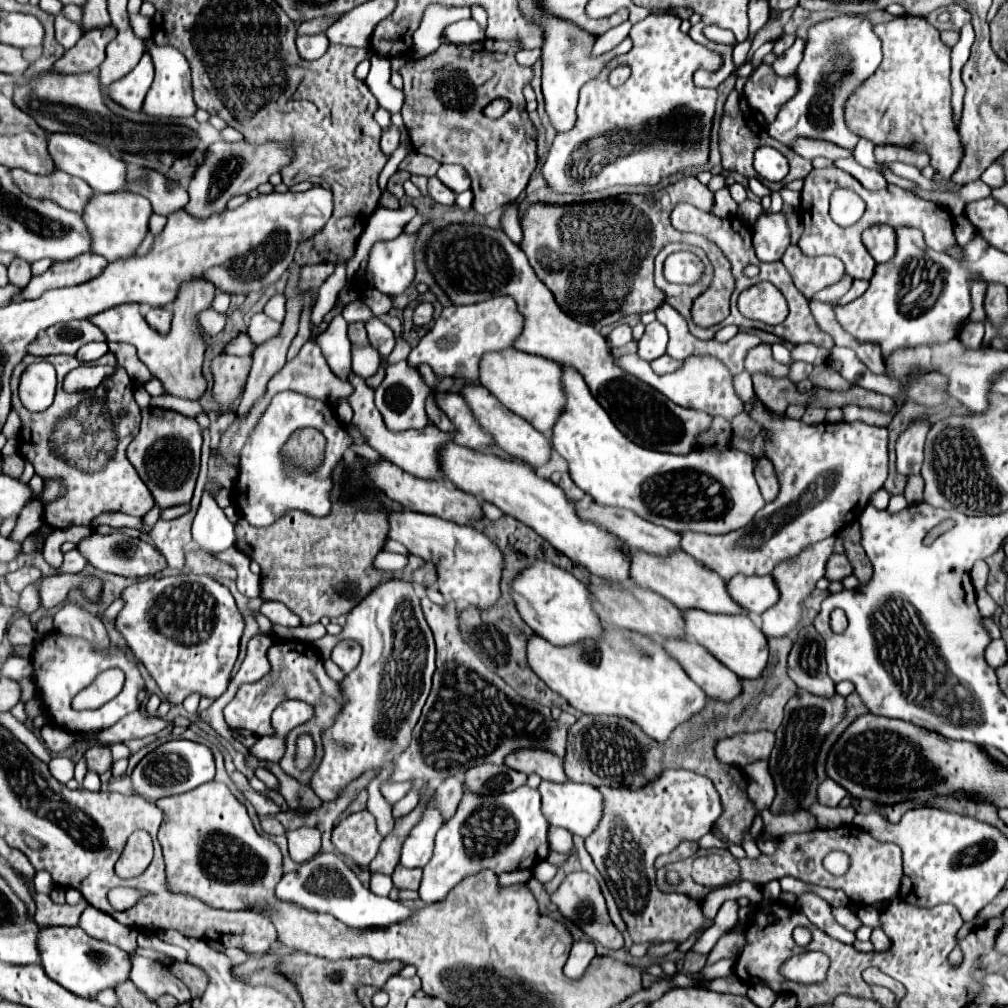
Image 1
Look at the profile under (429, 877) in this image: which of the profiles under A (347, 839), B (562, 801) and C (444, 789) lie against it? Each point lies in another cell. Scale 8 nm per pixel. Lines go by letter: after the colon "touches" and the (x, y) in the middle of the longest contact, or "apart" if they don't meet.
A: apart
B: touches (541, 808)
C: touches (456, 808)

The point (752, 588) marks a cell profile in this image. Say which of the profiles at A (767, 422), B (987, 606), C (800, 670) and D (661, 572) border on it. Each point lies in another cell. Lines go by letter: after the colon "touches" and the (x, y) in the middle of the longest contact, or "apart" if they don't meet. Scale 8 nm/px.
A: touches (749, 575)
B: apart
C: apart
D: touches (733, 598)

